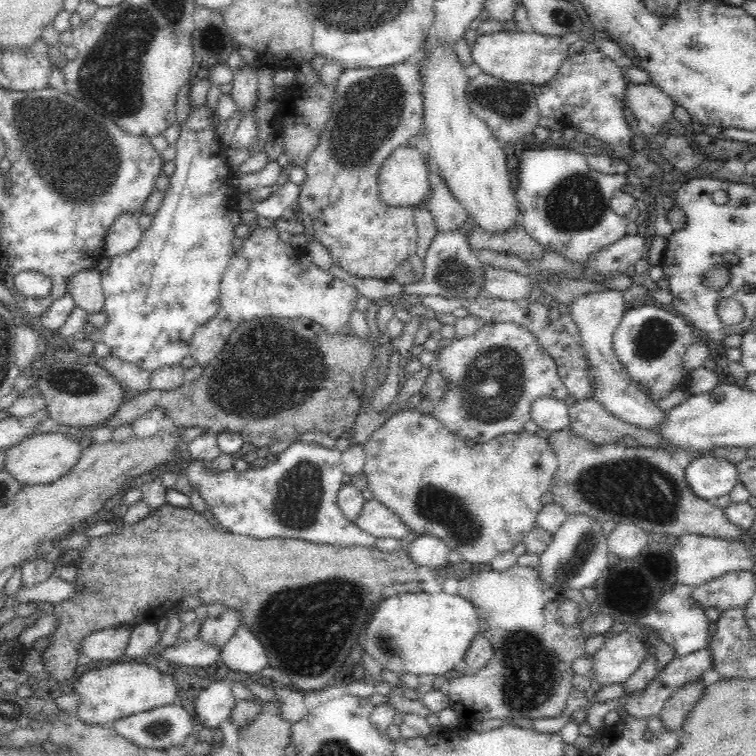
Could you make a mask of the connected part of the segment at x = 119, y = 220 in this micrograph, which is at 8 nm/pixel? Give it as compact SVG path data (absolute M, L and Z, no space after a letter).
M124 210L110 224L105 236L104 257L113 257L130 253L140 243L142 230L138 224L139 213Z

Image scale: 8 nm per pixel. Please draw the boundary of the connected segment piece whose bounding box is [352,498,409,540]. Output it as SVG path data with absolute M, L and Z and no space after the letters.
M374 498L364 501L358 512L358 518L354 518L352 523L376 538L392 537L400 540L409 532L401 518Z

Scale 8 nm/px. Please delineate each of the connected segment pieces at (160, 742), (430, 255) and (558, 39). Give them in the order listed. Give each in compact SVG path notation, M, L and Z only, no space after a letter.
M179 702L122 718L112 728L140 748L158 750L178 747L195 730L192 716Z
M459 231L437 232L426 252L424 276L418 282L402 284L407 294L440 295L444 298L460 297L473 301L483 292L485 266L467 244L466 235Z
M518 31L507 33L493 32L478 36L470 46L471 59L482 73L492 75L506 82L531 82L533 85L545 85L566 56L570 56L570 44L580 40L580 34L564 33L562 35L543 35L536 31Z

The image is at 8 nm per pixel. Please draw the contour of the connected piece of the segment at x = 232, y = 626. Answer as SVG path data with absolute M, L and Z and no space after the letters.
M224 610L218 618L206 618L203 620L198 639L202 639L203 644L213 648L222 649L234 632L241 626L241 617L235 610Z

